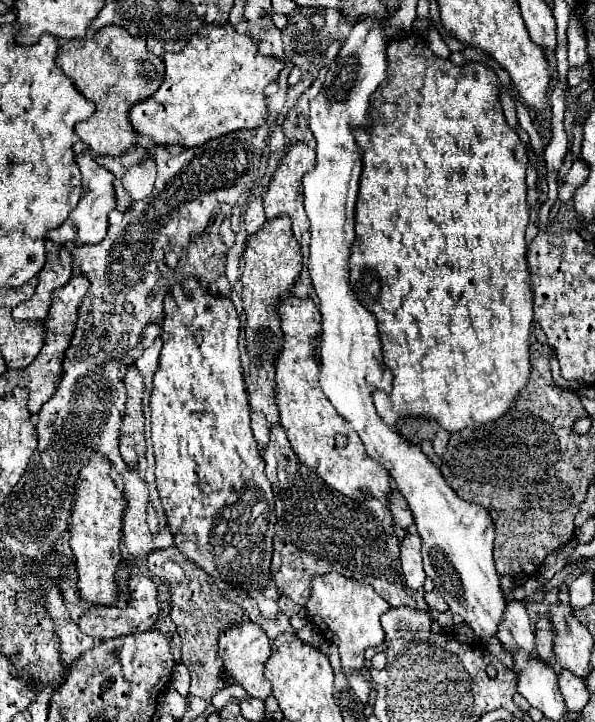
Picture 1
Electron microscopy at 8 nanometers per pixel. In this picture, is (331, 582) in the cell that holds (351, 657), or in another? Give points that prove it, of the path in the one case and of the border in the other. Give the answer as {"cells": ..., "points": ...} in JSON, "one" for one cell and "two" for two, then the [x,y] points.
{"cells":"one","points":[[349,619]]}

